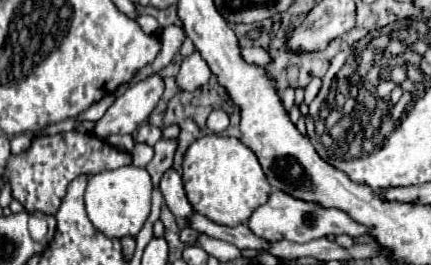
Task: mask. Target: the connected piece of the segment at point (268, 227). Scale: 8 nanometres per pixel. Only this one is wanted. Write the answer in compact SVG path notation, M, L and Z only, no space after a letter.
M274 190L270 194L268 202L254 210L254 214L248 220L248 228L256 236L260 236L268 242L284 240L284 238L292 240L292 242L308 242L308 240L316 240L316 238L324 238L324 236L338 236L338 234L348 234L352 238L368 234L368 228L364 228L362 224L356 224L346 212L340 212L338 208L316 208L316 204L296 200L280 190Z

